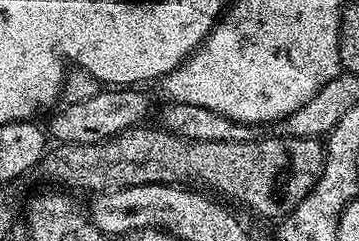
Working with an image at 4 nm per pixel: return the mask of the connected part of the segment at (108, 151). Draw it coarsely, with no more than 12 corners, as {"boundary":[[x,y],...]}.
{"boundary":[[161,127],[55,144],[63,190],[205,187],[281,219],[322,173],[317,137],[187,141]]}

